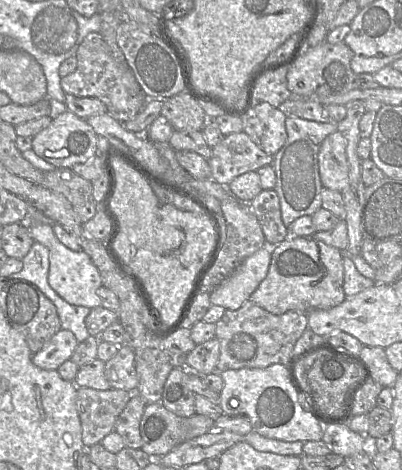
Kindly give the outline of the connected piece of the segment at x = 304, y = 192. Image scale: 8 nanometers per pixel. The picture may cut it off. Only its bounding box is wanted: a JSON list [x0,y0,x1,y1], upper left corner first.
[271,116,337,228]

